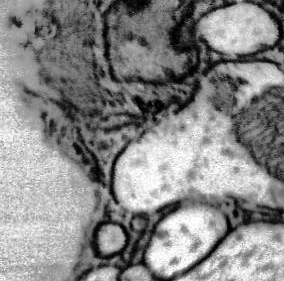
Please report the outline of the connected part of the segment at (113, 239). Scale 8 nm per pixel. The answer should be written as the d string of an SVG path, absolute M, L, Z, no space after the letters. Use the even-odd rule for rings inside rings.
M106 222L106 224L100 224L96 230L94 250L100 256L114 256L114 254L122 252L122 248L126 246L126 240L128 240L126 232L120 224Z

